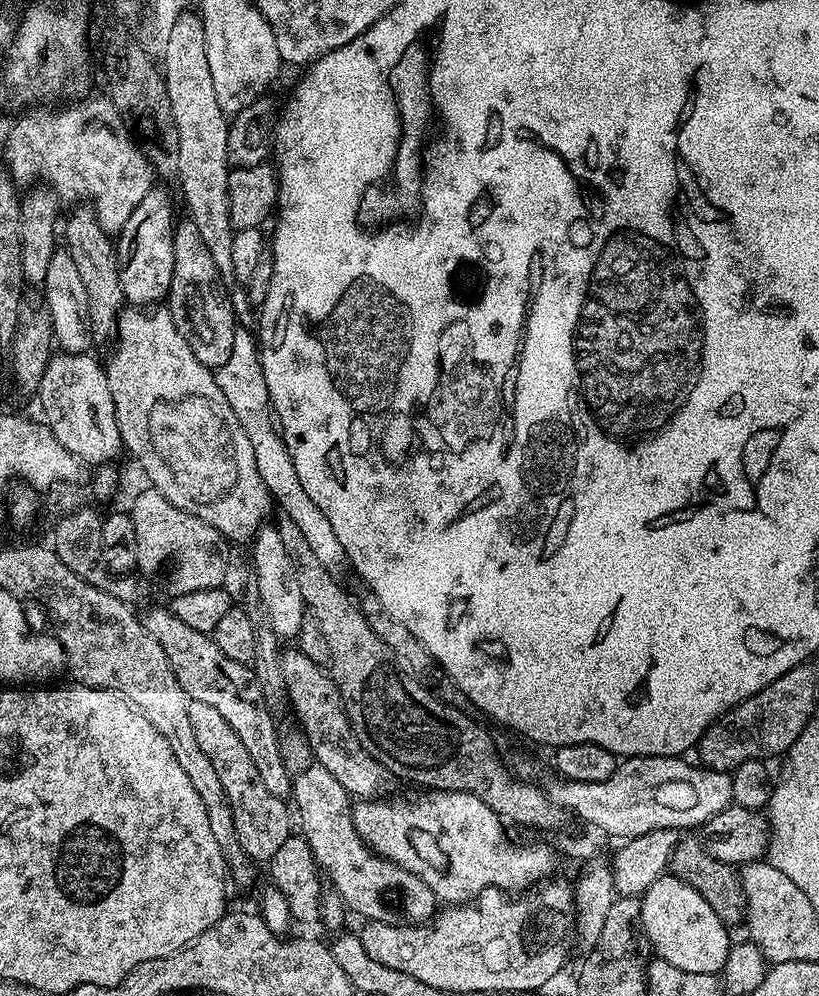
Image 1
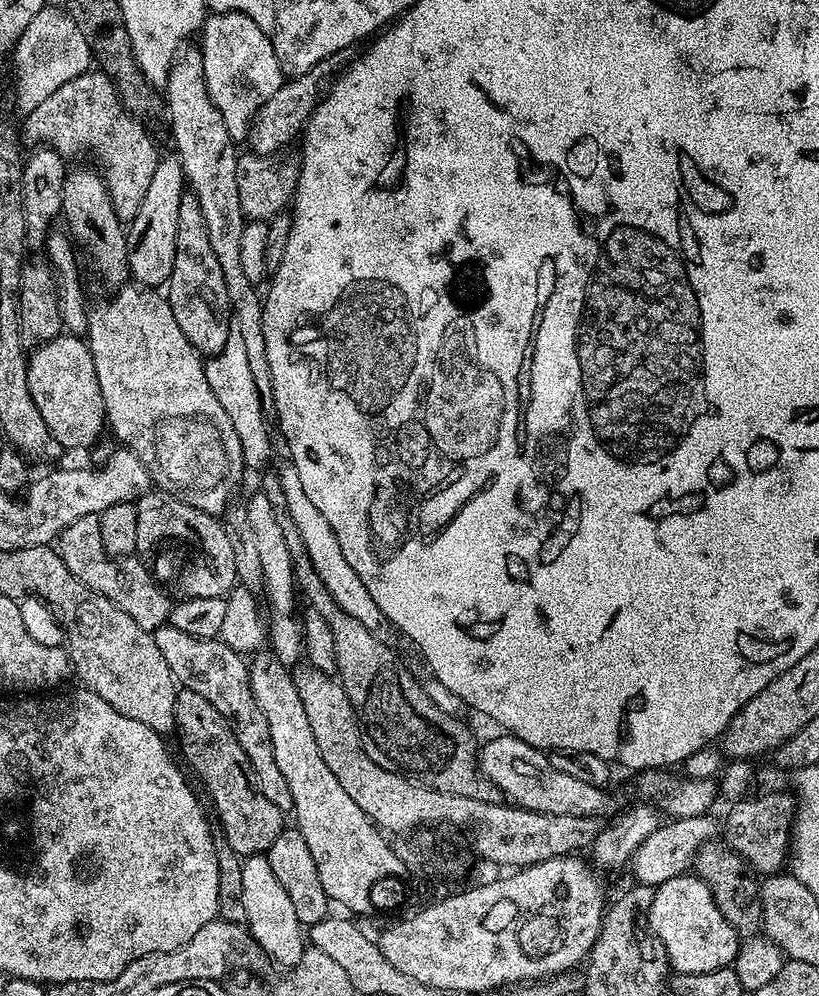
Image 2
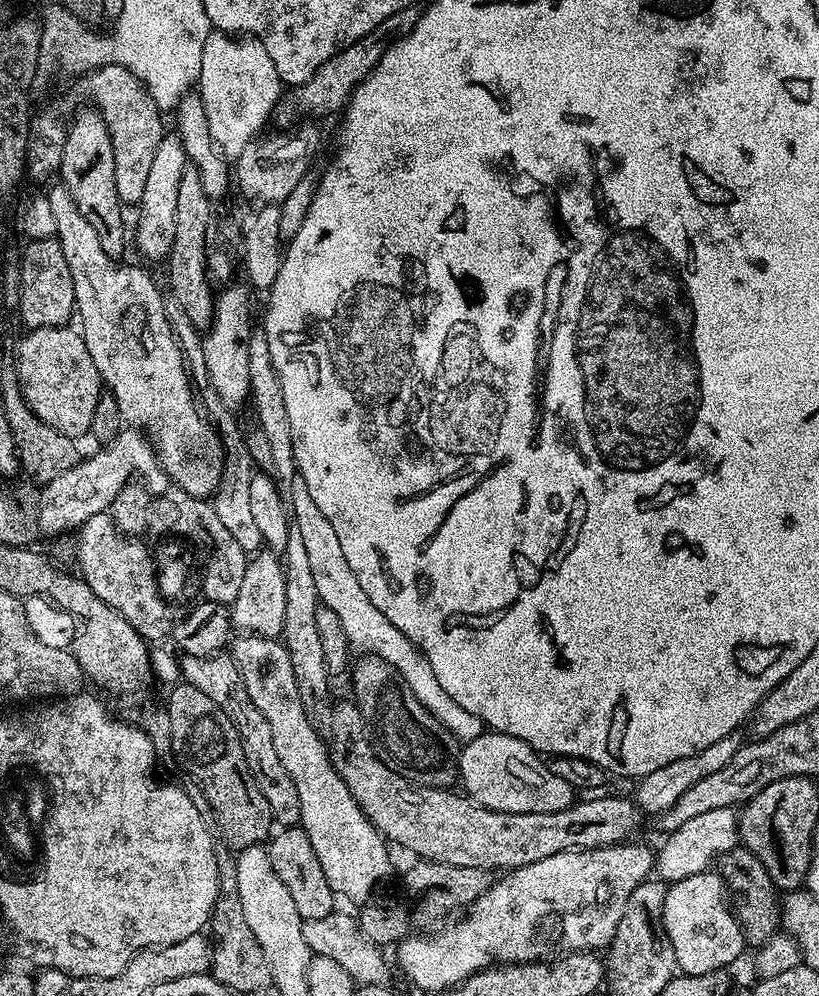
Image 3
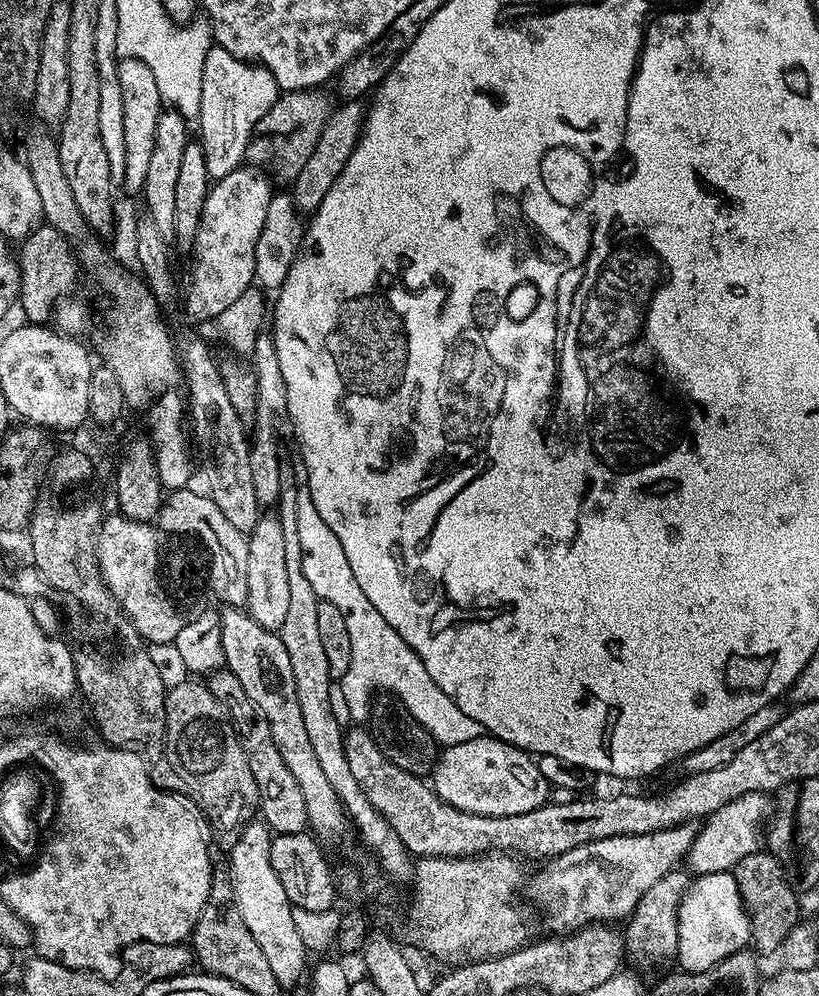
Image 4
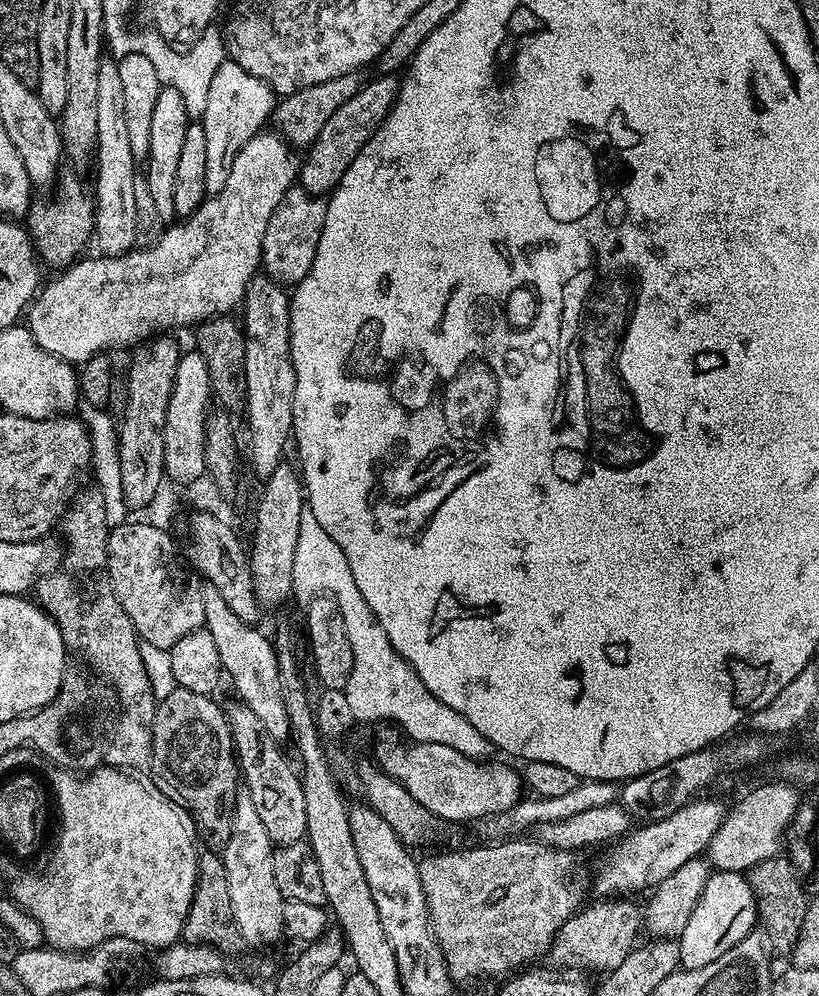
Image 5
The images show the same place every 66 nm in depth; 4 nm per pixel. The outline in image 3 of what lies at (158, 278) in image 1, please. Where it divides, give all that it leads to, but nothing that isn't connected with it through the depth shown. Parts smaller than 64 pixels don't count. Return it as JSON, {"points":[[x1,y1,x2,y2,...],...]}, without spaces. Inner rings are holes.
{"points":[[166,134,154,150,154,159,146,177,146,186,142,189,142,198,138,205,140,217,136,220,136,248,148,260,167,261,170,246,174,246,174,209,178,203,178,186,182,183,182,170,186,170,189,160,183,144,176,134]]}

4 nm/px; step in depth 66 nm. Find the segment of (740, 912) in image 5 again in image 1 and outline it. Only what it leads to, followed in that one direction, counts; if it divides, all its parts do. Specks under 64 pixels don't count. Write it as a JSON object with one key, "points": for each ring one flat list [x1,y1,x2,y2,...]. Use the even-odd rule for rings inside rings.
{"points":[[665,874,645,890,639,902,640,927,659,959,670,962,670,966,678,966,678,970,690,970,694,974,716,974,723,969,730,947,729,925,723,924,718,914,710,910,706,898,702,898,694,886]]}

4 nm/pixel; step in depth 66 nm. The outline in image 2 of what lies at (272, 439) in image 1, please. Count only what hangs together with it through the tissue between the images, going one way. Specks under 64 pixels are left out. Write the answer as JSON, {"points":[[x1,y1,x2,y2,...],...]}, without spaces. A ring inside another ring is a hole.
{"points":[[236,330,229,331,226,346,222,346,220,353,205,363,204,373,206,382,210,382,210,390,214,390,214,398,222,402,222,410,226,410,230,422,234,422,238,442,242,442,245,465,249,469,266,467,268,459,272,456,272,436,268,433,269,417,263,408,258,388,254,384,253,371,250,370,245,343,240,333],[290,462,278,469,278,475,282,482,282,491,286,494,286,510,290,510,290,518,294,518,294,526,298,526,298,535,302,537,302,543,306,545,306,554,310,554,310,562,314,566,314,572,318,578,322,578,322,586,330,590,334,602,350,618,358,618,362,626,376,630,382,624,382,617,374,598,370,598,370,590,362,586,362,578,354,574,354,566,346,562,342,554,342,546,338,546,338,538,334,535,334,530,326,518,322,518,320,511,306,498,306,489,302,486,302,481,298,479,298,470]]}

